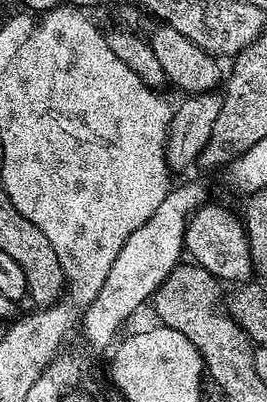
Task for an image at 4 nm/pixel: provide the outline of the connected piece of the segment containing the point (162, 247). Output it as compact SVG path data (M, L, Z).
M188 182L185 186L173 185L162 200L162 204L154 208L154 216L150 216L150 220L146 220L146 224L138 228L138 232L130 232L118 256L114 256L114 264L110 264L110 273L106 276L98 296L94 296L92 303L84 309L82 330L84 326L84 338L88 341L90 349L107 351L117 341L116 333L119 332L120 325L143 302L145 305L160 285L168 279L170 272L185 253L184 233L188 227L188 219L195 210L205 205L205 202L204 190L198 183Z

